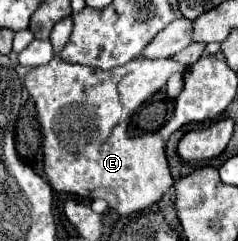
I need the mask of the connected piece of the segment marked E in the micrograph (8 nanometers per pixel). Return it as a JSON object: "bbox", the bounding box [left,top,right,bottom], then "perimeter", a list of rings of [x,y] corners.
{"bbox":[25,19,187,217],"perimeter":[[[61,19],[51,31],[53,59],[47,65],[33,67],[25,75],[25,87],[35,101],[43,133],[45,175],[55,191],[87,199],[105,199],[113,211],[117,211],[121,217],[129,217],[137,211],[149,209],[173,187],[163,137],[159,133],[157,137],[129,137],[127,135],[129,119],[143,103],[149,102],[159,89],[165,87],[167,79],[173,73],[183,73],[187,67],[183,63],[177,63],[175,59],[133,59],[127,65],[109,71],[87,65],[73,65],[61,59],[61,49],[65,47],[61,39],[69,39],[71,29],[73,29],[71,19]]]}

